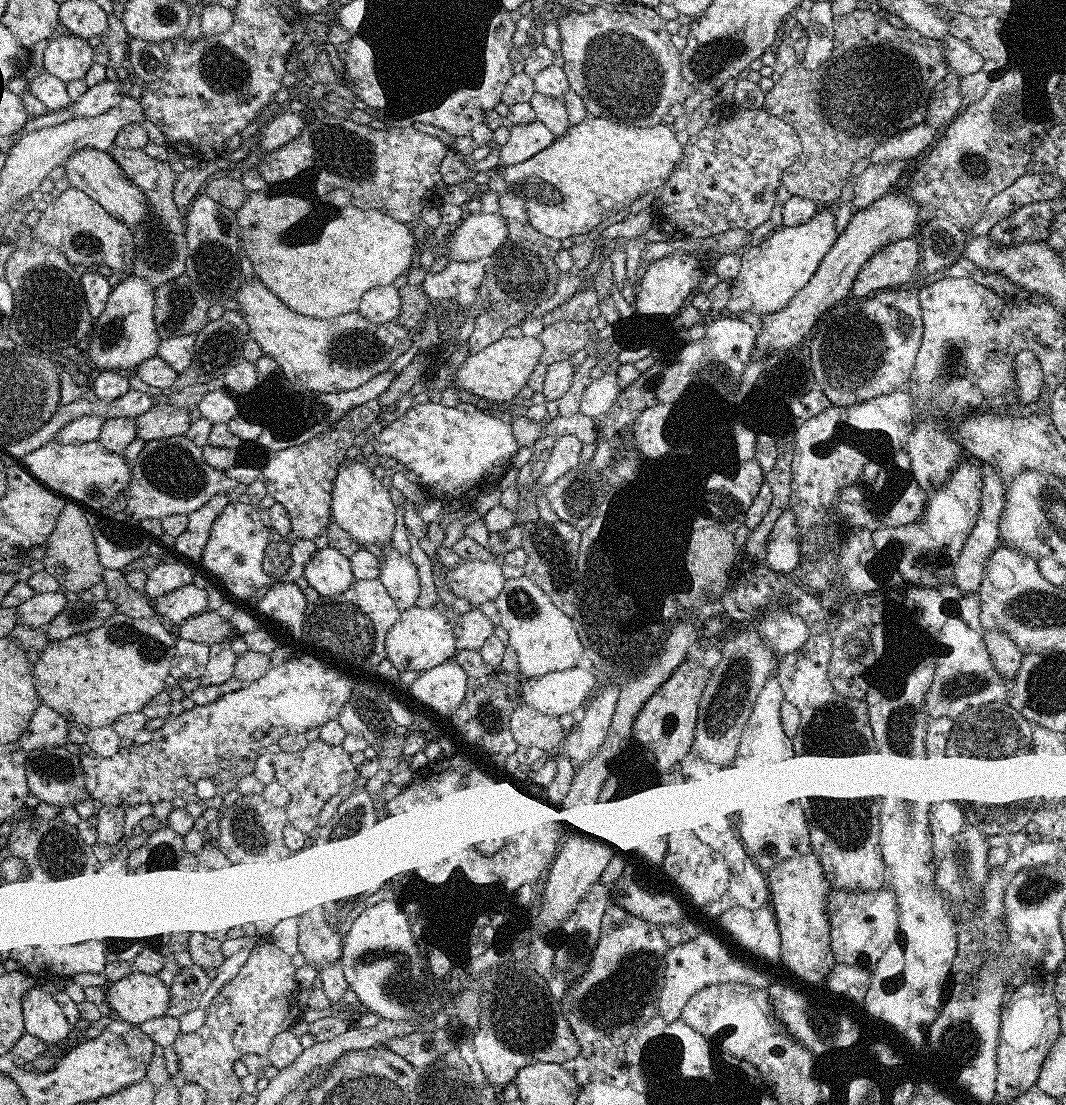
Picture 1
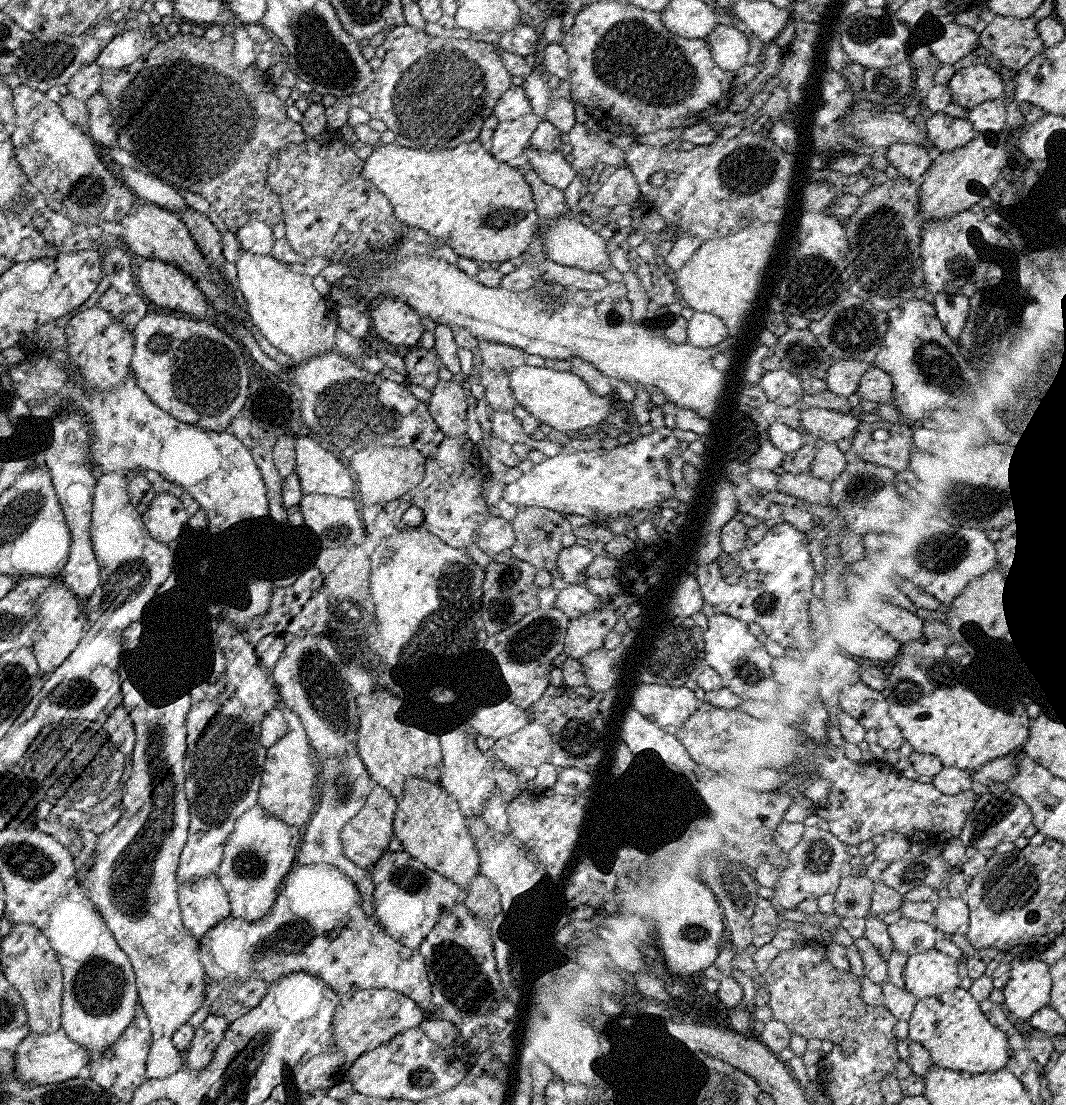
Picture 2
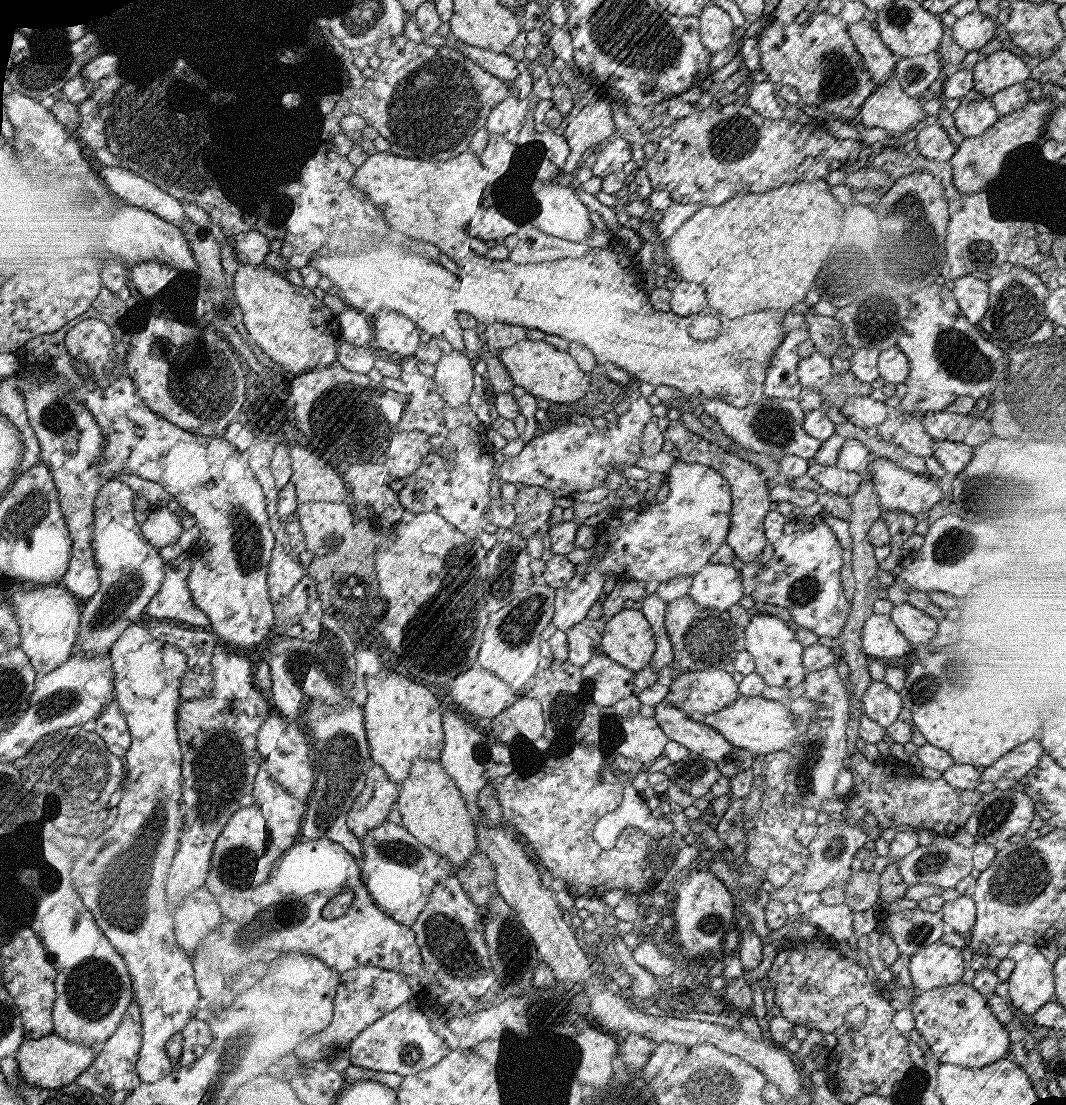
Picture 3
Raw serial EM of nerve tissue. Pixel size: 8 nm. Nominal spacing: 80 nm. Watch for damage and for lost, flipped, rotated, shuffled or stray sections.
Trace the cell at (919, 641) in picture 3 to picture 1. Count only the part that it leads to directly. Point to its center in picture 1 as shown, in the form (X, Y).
(164, 578)

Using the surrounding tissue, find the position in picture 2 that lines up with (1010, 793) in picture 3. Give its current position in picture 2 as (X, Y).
(1001, 799)

